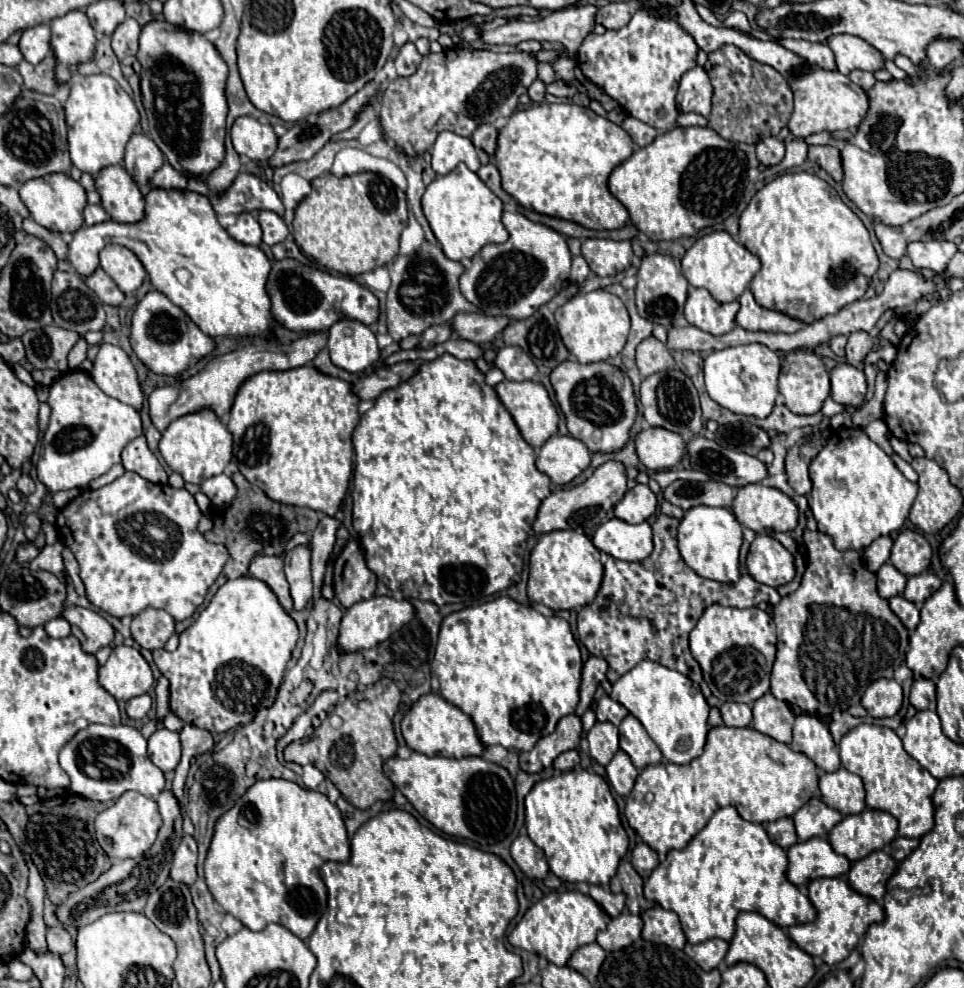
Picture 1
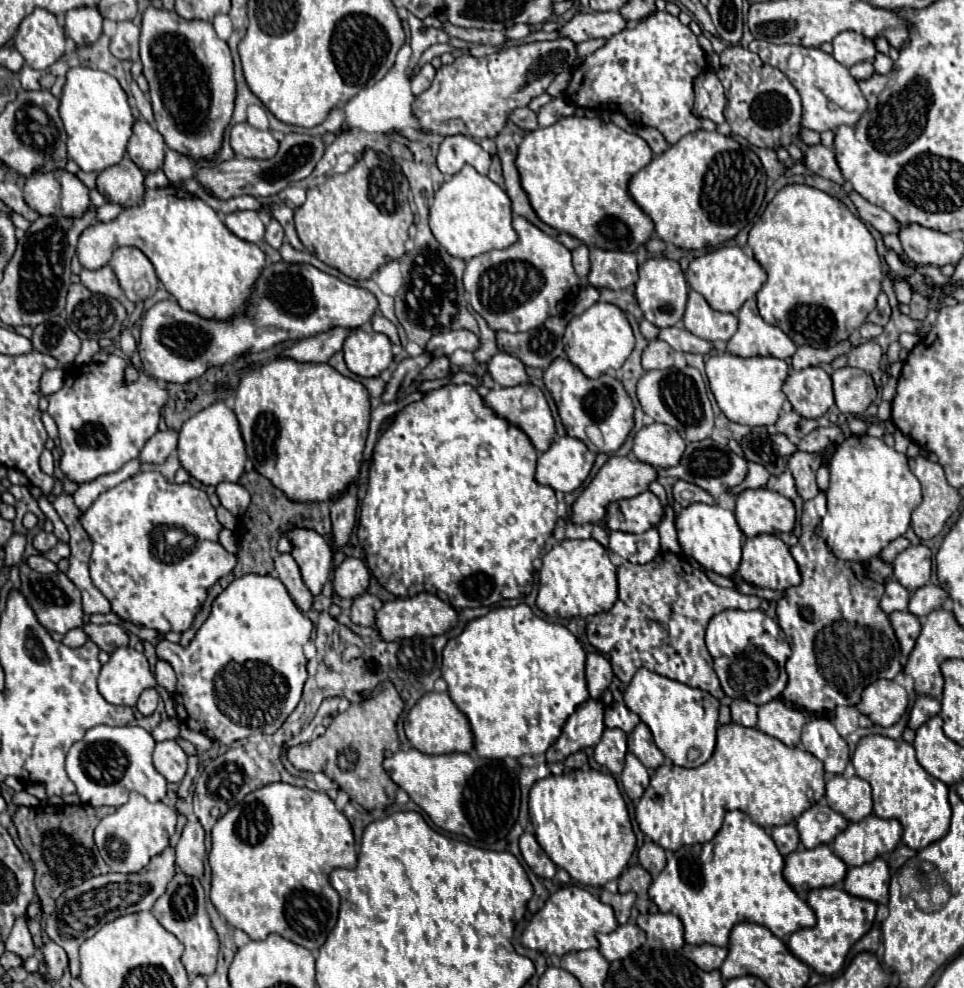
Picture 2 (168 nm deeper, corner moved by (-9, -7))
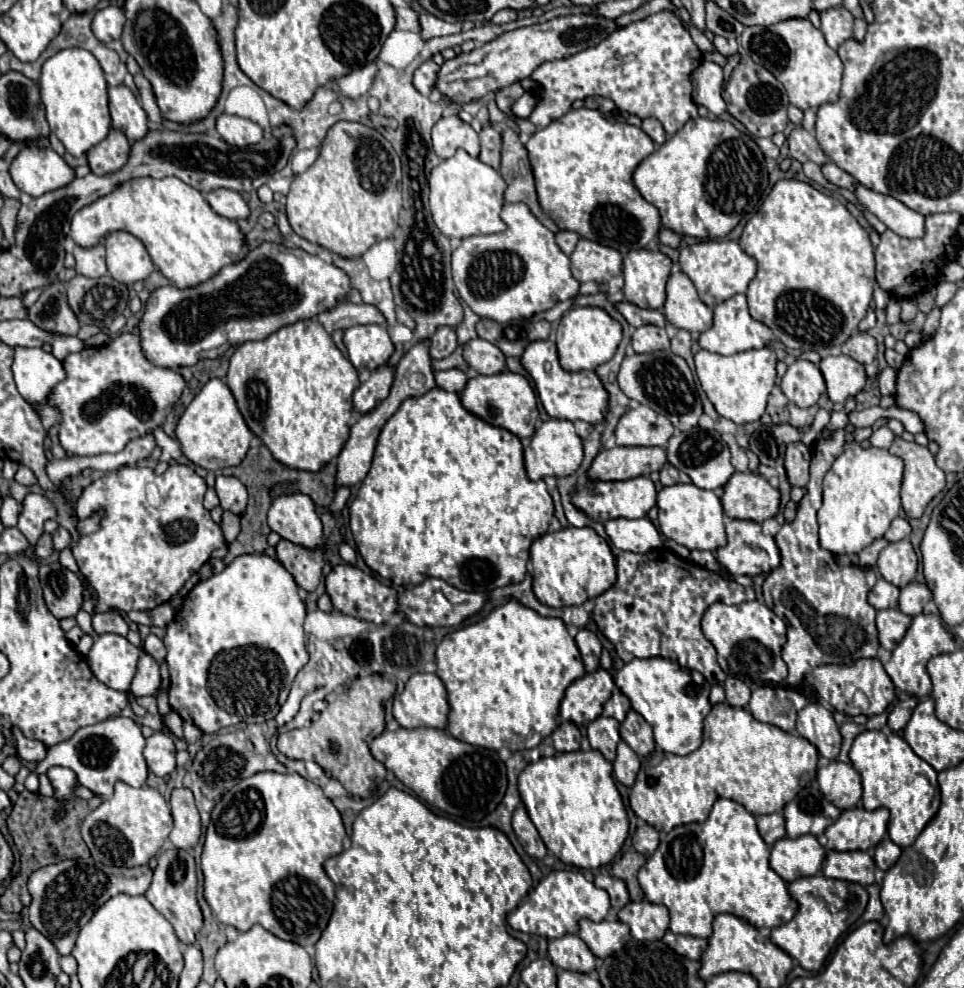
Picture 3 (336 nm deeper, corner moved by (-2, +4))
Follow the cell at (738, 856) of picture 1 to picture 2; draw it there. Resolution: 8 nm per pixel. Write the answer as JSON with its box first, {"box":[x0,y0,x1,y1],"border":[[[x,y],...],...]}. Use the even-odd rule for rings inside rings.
{"box":[648,811,816,947],"border":[[[728,811],[722,829],[714,835],[712,841],[708,841],[706,845],[704,843],[684,845],[668,855],[668,863],[662,869],[662,873],[652,881],[648,895],[658,905],[660,911],[674,913],[680,917],[684,925],[684,941],[690,945],[710,943],[718,947],[728,947],[730,929],[742,921],[764,925],[778,939],[786,941],[788,939],[786,935],[804,927],[814,927],[816,915],[808,907],[808,903],[800,899],[794,893],[794,889],[784,881],[782,869],[784,857],[776,849],[772,837],[762,827],[752,823],[750,817],[744,815],[742,811]]]}

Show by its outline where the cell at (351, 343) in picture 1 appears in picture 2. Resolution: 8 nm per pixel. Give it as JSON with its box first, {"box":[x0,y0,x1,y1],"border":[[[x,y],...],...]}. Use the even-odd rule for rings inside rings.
{"box":[344,329,392,377],"border":[[[354,329],[344,343],[344,359],[360,377],[380,377],[392,365],[392,343],[384,333]]]}

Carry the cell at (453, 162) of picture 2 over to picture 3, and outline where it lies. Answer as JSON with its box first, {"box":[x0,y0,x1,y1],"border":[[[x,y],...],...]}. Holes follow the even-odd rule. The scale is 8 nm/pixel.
{"box":[433,116,479,158],"border":[[[445,116],[433,126],[433,148],[439,158],[451,158],[459,148],[479,156],[479,134],[457,116]]]}

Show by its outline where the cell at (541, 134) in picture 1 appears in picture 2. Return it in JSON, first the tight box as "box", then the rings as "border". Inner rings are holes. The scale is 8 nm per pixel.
{"box":[518,117,654,253],"border":[[[564,117],[558,123],[536,129],[524,135],[518,147],[518,171],[522,187],[530,197],[536,215],[556,231],[564,231],[588,247],[598,247],[606,251],[628,251],[636,253],[644,247],[654,233],[654,221],[636,205],[628,193],[628,181],[634,173],[652,161],[652,149],[648,143],[616,127],[612,121],[588,119],[588,117]]]}

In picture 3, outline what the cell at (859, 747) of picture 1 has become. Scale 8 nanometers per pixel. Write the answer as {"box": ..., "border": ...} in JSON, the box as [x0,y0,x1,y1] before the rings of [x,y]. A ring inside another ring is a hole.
{"box":[849,730,941,848],"border":[[[881,730],[861,732],[851,746],[849,758],[863,778],[863,806],[867,810],[881,806],[887,808],[891,812],[887,830],[889,838],[901,848],[911,846],[939,810],[941,792],[937,772],[925,760],[921,760],[899,734],[885,734]]]}

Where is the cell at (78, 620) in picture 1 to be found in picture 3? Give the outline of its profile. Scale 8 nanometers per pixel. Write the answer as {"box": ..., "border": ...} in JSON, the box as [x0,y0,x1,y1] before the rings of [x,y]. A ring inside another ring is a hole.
{"box":[93,610,129,636],"border":[[[111,610],[111,612],[105,612],[105,614],[93,614],[93,630],[99,636],[107,634],[107,632],[113,632],[113,634],[119,634],[119,636],[127,636],[129,626],[121,618],[119,612]]]}

